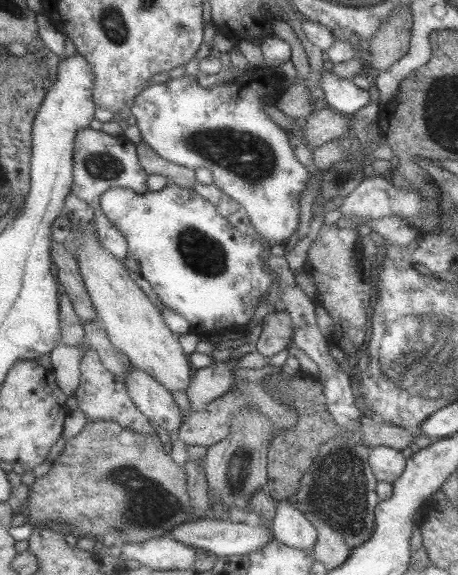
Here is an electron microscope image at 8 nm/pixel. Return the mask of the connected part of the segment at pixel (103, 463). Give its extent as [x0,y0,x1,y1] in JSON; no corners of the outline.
[16,420,190,543]

